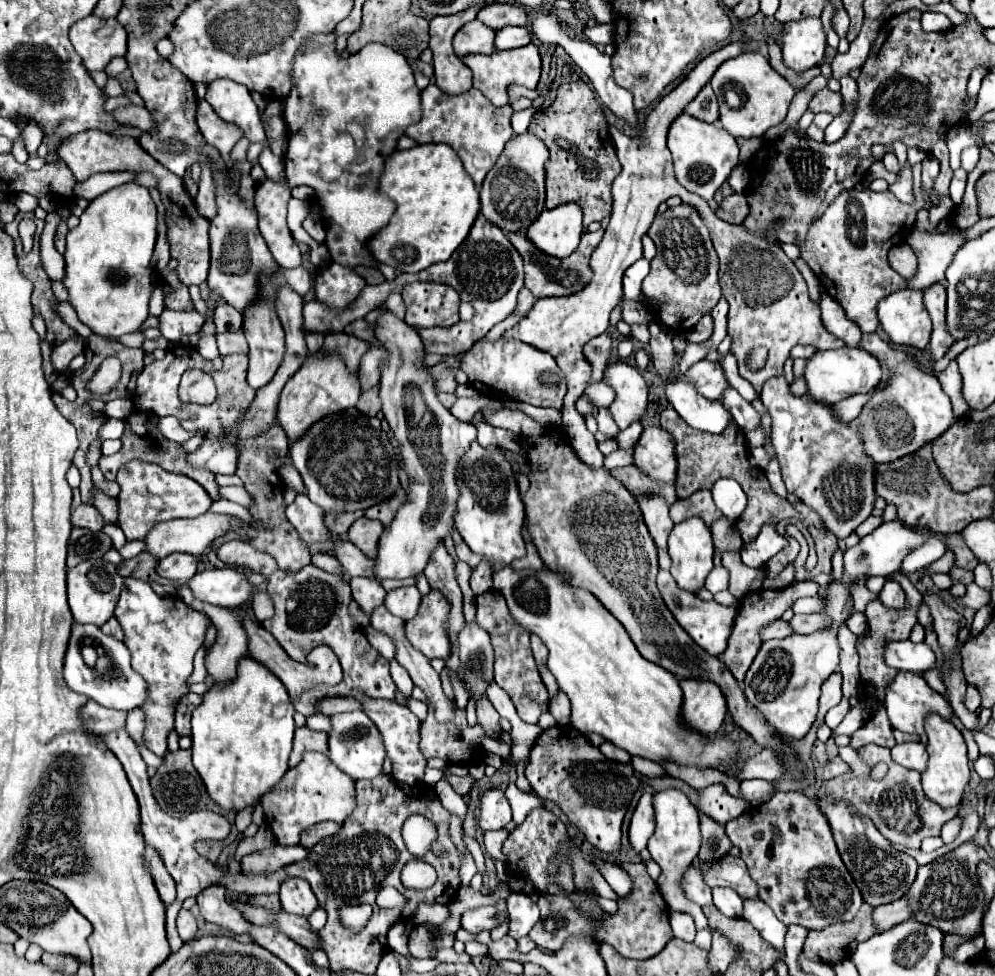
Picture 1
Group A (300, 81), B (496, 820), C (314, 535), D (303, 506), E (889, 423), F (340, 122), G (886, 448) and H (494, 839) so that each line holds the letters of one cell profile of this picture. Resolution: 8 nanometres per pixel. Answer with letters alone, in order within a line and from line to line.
A F
B
C D
E G
H

